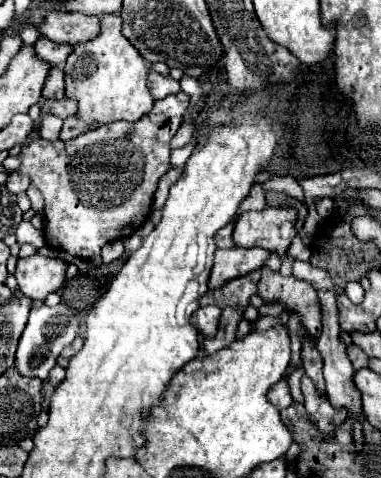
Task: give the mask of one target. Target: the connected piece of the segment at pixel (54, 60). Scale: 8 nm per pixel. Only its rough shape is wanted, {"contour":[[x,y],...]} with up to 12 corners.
{"contour":[[44,36],[34,42],[34,54],[52,66],[64,66],[70,44]]}

